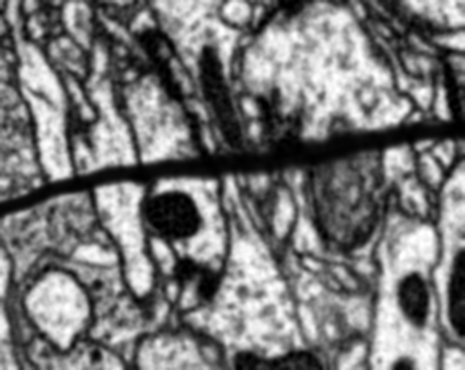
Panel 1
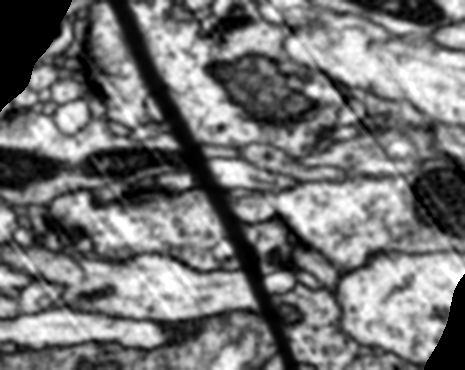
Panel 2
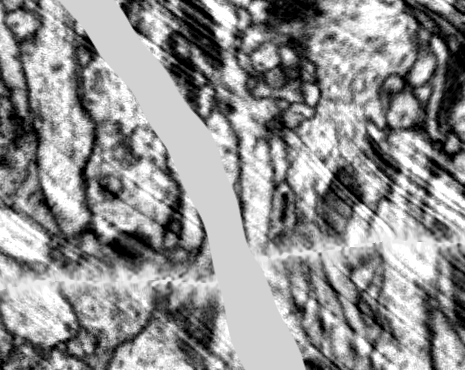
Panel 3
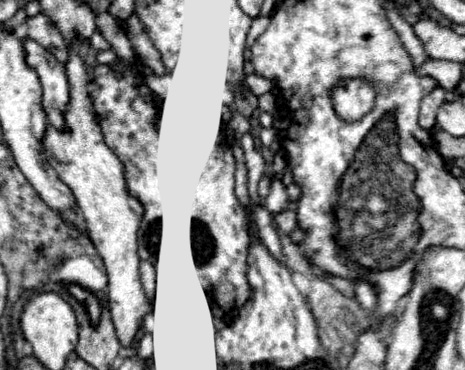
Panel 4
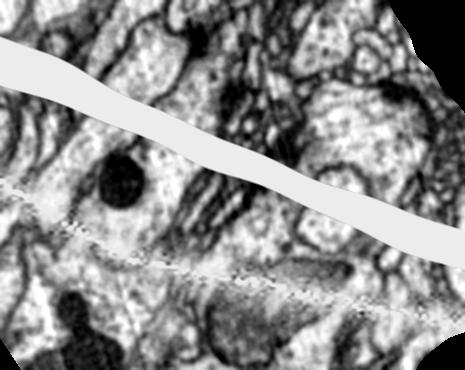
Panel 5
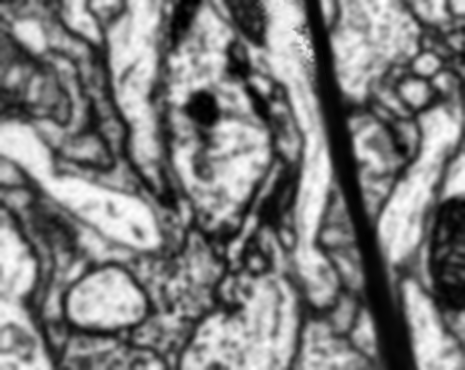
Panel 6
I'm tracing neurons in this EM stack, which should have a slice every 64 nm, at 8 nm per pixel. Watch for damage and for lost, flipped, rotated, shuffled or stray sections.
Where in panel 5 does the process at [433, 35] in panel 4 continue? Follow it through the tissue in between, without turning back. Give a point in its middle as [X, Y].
[414, 267]

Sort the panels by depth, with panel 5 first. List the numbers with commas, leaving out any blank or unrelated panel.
5, 4, 1, 2, 3, 6

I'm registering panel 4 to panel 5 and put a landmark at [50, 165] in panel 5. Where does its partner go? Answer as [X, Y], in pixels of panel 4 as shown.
[110, 292]

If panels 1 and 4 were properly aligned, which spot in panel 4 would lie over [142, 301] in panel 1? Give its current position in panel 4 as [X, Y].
[122, 320]

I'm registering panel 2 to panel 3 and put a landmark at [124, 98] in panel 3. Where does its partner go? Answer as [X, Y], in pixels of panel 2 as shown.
[137, 220]

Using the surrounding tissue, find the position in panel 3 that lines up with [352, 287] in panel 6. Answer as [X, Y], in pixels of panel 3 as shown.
[305, 283]

